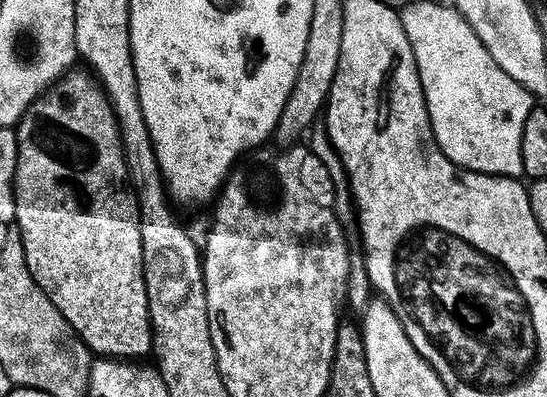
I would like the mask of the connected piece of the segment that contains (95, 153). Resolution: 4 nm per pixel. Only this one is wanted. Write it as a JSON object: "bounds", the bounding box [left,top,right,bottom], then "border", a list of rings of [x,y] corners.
{"bounds":[16,72,154,362],"border":[[[69,72],[58,84],[53,85],[39,101],[33,105],[21,120],[16,129],[18,139],[18,167],[16,168],[16,219],[20,225],[18,239],[24,244],[26,263],[34,283],[42,293],[50,299],[50,303],[67,319],[70,327],[74,327],[76,334],[86,343],[86,347],[100,359],[119,359],[121,362],[139,362],[142,358],[151,358],[154,353],[154,338],[152,336],[152,316],[148,310],[148,288],[144,278],[144,248],[142,247],[142,227],[140,226],[140,206],[138,197],[130,188],[130,174],[128,161],[124,157],[124,144],[120,139],[120,128],[116,123],[116,116],[112,105],[103,89],[87,72]]]}

